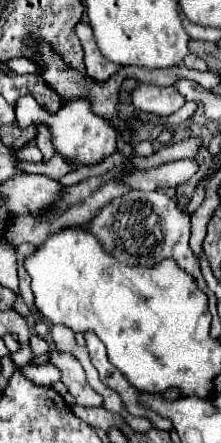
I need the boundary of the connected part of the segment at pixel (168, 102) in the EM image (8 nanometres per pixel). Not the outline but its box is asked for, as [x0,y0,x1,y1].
[132,84,184,116]

